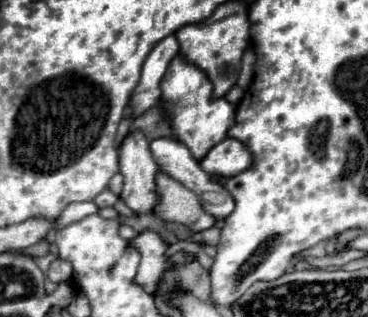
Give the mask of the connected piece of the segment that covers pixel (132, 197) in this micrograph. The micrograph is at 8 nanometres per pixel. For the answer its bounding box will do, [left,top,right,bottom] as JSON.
[119,131,159,215]

